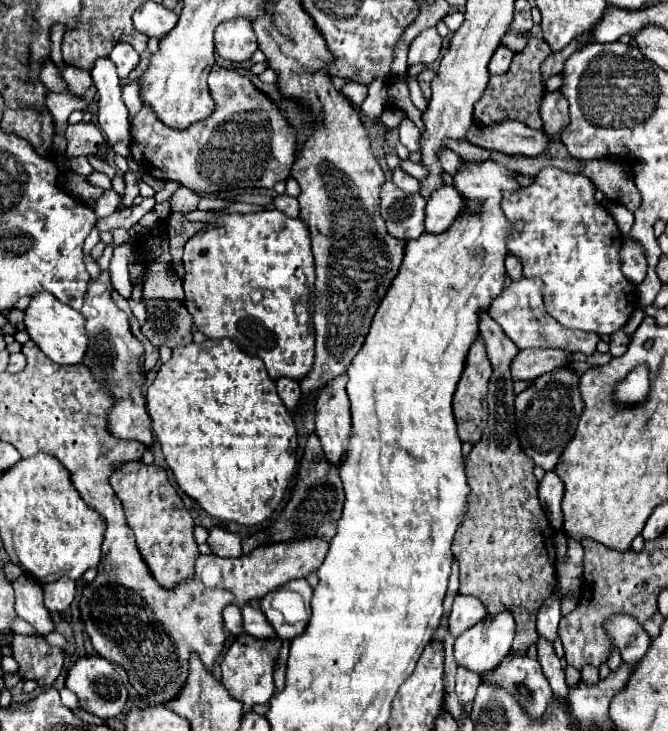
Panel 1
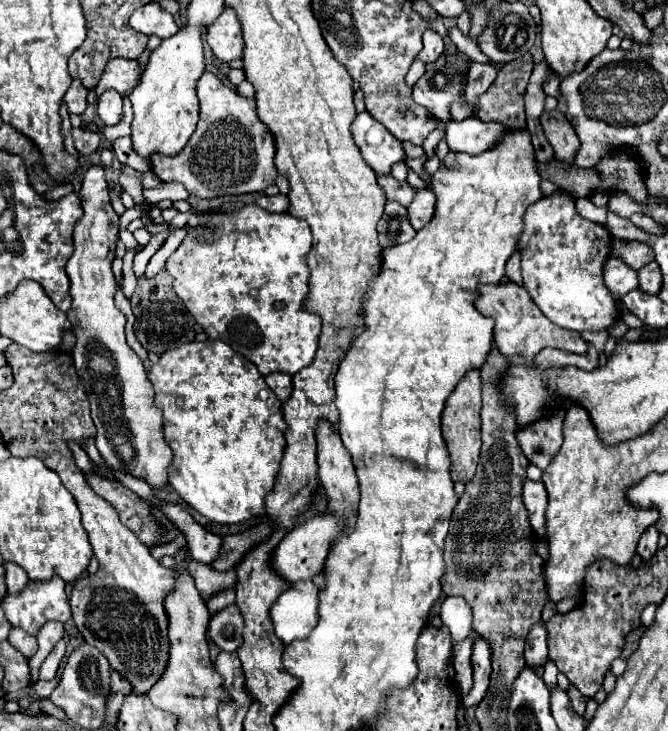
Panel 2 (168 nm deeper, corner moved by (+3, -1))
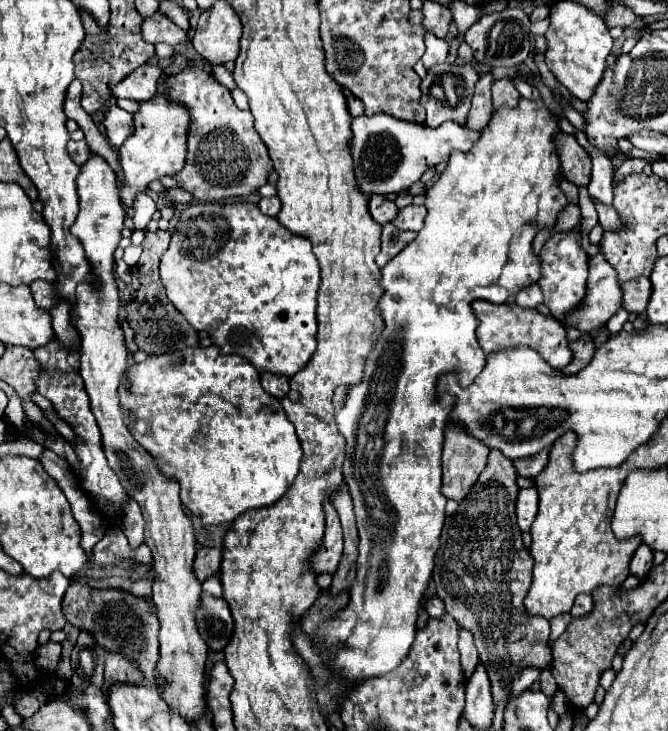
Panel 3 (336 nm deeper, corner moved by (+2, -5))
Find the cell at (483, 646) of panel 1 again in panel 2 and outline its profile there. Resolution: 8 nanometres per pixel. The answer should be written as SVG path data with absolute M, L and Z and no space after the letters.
M479 636L475 638L473 644L473 688L471 692L463 698L463 706L477 706L489 686L489 674L491 674L491 652L489 652L489 642L481 640Z

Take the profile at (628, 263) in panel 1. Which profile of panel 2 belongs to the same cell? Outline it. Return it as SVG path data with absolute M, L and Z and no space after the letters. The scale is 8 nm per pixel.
M611 256L603 268L603 282L607 290L613 292L613 296L623 298L627 292L637 288L637 272Z

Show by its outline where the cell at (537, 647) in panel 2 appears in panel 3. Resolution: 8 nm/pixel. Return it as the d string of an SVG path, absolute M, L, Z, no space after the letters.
M530 666L530 668L524 668L516 678L514 678L514 682L512 682L512 696L516 696L516 694L520 694L520 692L524 692L526 688L530 688L538 678L540 678L540 668L534 668L534 666Z

